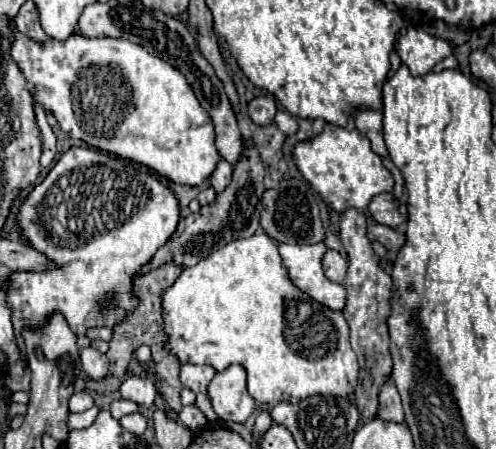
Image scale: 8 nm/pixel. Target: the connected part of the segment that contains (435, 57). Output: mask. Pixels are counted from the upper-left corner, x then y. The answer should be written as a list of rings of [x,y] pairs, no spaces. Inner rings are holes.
[[[409,28],[397,40],[397,52],[413,76],[423,76],[431,72],[437,62],[453,54],[453,44],[449,40],[431,36],[421,28]]]

